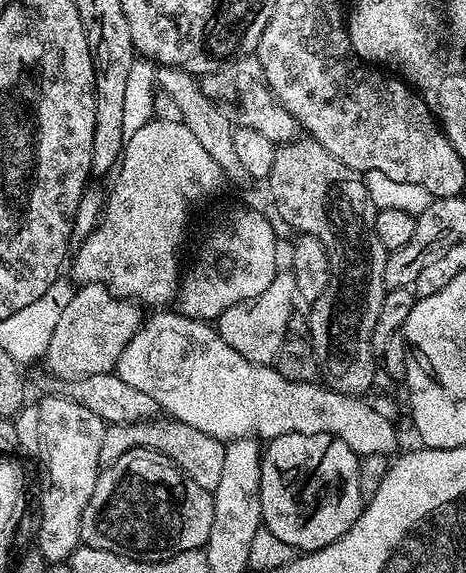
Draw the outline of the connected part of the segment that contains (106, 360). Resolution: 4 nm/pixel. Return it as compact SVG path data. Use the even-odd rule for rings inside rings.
M85 284L74 293L69 306L62 311L53 338L49 339L45 363L59 378L78 378L89 374L111 372L125 346L145 319L138 303L120 298L104 284Z

